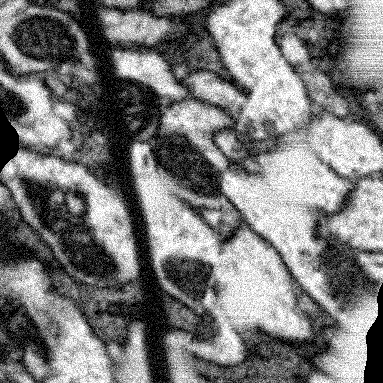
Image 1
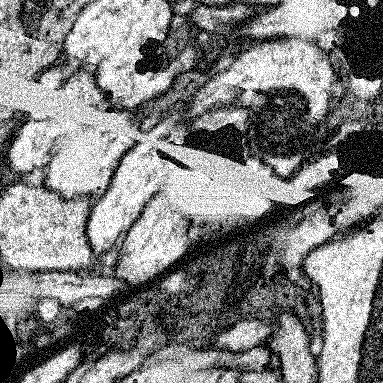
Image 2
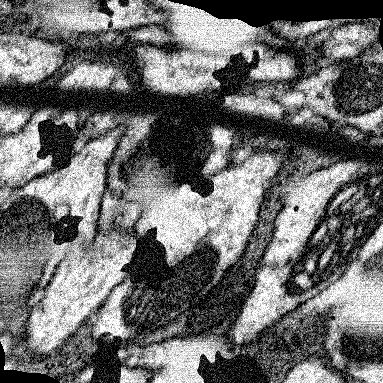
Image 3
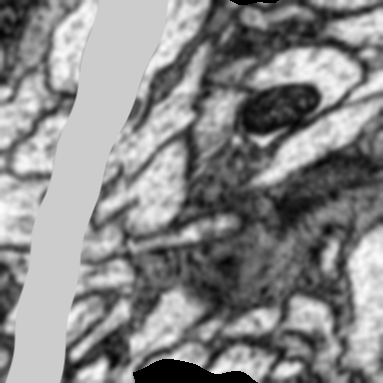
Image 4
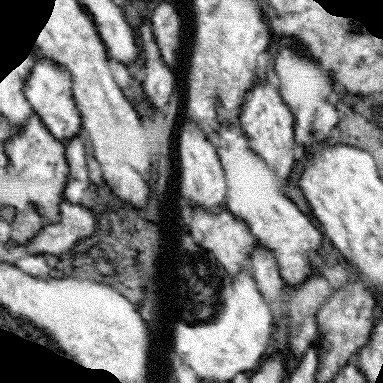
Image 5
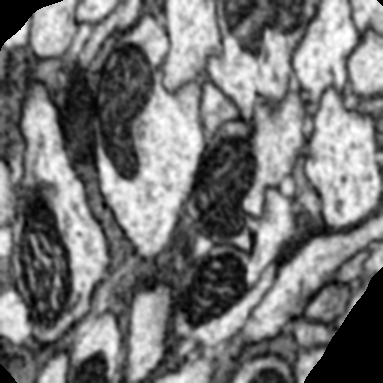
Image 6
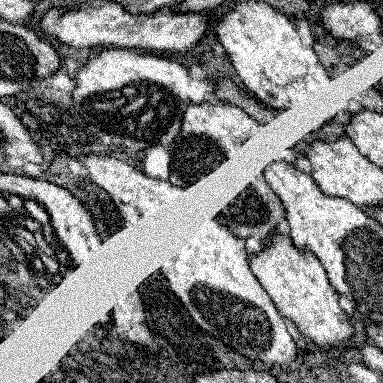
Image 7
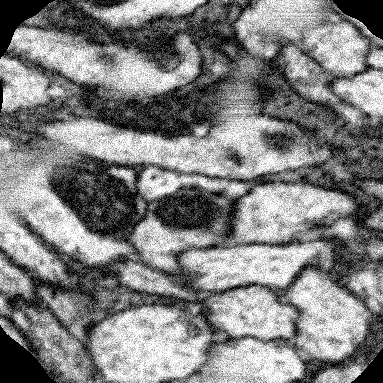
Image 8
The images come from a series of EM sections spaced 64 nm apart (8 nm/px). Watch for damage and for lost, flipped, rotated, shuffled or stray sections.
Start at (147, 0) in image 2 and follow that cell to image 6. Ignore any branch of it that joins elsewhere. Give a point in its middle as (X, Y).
(341, 168)

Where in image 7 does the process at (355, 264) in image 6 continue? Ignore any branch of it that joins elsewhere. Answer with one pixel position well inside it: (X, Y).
(195, 4)

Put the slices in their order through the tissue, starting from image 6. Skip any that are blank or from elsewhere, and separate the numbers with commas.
6, 3, 7, 1, 8, 2, 4, 5

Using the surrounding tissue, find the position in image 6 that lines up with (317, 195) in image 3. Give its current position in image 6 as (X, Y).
(85, 273)

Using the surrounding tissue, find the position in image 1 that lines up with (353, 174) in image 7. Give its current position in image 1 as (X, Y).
(324, 189)

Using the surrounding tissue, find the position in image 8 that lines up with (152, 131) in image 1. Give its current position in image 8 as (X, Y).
(146, 215)

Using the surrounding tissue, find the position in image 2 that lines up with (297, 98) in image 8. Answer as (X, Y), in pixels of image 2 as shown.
(187, 336)

